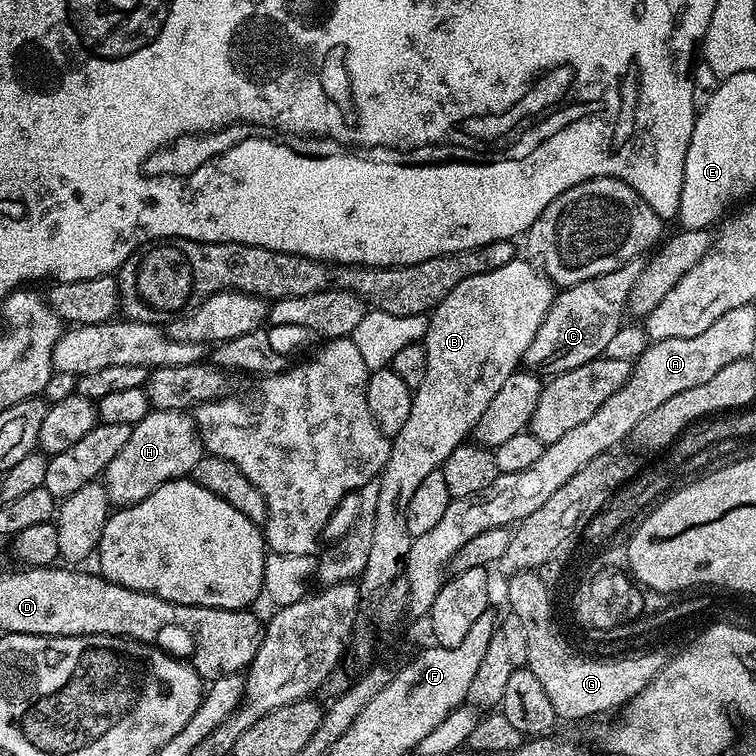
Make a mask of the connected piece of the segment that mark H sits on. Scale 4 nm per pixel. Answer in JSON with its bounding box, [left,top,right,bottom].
[102,410,205,505]

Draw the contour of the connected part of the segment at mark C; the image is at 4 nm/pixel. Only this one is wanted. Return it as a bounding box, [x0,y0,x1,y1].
[523,259,641,374]

